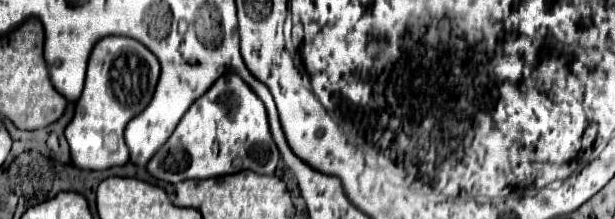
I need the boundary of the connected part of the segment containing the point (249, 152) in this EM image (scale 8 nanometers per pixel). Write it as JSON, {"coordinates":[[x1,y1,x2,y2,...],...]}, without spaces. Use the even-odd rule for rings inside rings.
{"coordinates":[[225,73,189,107,173,135,147,163,147,171,155,179,179,183,185,179,231,175,243,169,275,173,279,159,281,155,271,137,263,101,239,75]]}

